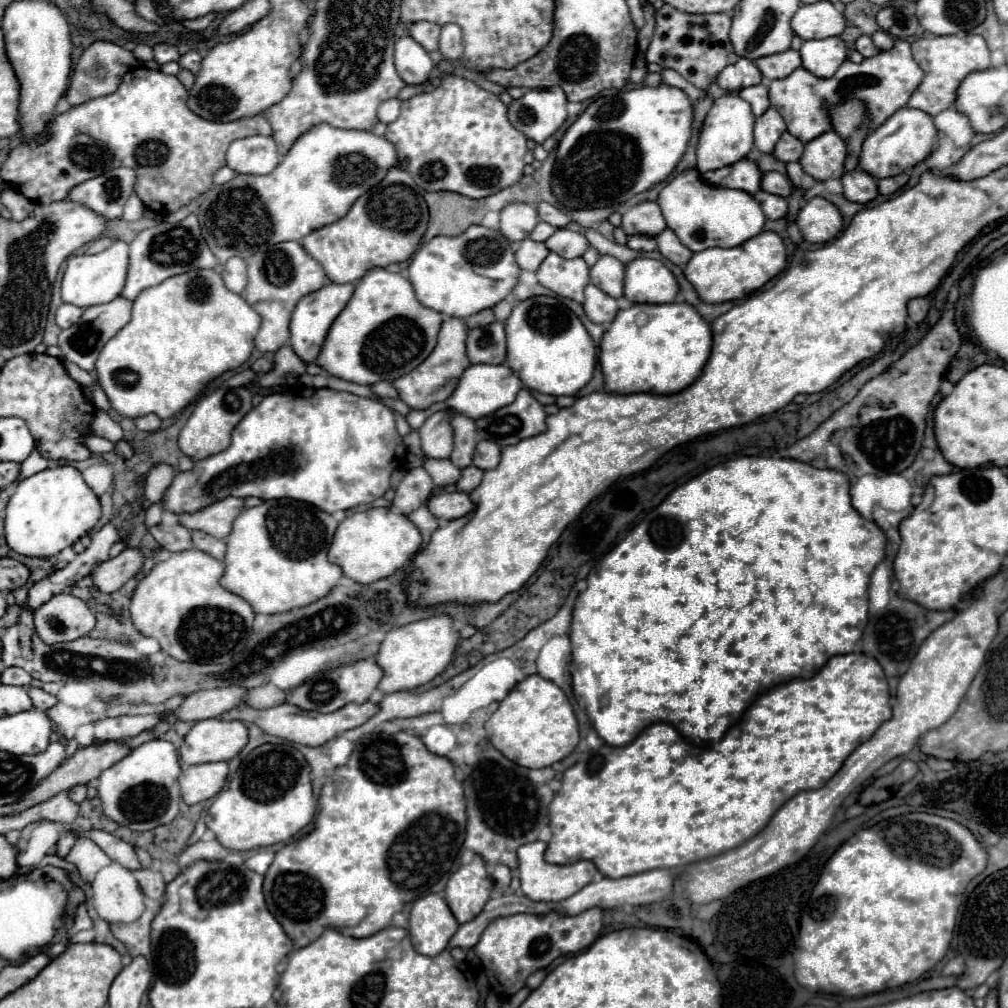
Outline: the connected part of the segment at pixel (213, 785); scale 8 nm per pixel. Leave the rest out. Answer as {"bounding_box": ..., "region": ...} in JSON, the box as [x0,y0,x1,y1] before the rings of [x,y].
{"bounding_box":[179,763,227,805],"region":[[[203,763],[203,765],[191,765],[179,775],[181,795],[187,805],[195,805],[199,801],[215,797],[227,779],[227,763]]]}

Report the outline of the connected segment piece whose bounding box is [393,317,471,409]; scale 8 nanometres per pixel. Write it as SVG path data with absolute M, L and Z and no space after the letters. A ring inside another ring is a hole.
M447 319L443 321L441 325L441 331L439 331L439 341L433 349L433 353L411 373L403 375L403 379L397 379L393 381L393 385L397 387L401 399L411 407L411 409L427 409L431 407L433 403L439 403L439 401L445 401L457 387L463 371L471 365L469 359L467 359L467 353L465 353L465 339L467 339L467 325L463 319Z

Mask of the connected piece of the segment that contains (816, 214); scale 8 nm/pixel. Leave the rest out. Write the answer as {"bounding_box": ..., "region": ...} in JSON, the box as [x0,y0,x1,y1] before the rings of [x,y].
{"bounding_box":[797,197,843,245],"region":[[[813,197],[799,211],[797,227],[807,243],[823,245],[833,241],[841,233],[843,219],[833,203],[823,197]]]}

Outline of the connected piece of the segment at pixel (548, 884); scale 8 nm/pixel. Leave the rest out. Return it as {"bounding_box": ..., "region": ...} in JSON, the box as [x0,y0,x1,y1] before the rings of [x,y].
{"bounding_box":[519,841,597,903],"region":[[[533,841],[523,847],[519,847],[519,879],[521,889],[531,901],[545,901],[545,903],[559,903],[563,899],[569,899],[577,891],[581,891],[587,883],[591,883],[597,877],[597,867],[593,861],[577,861],[571,865],[551,865],[545,861],[545,849],[547,843]]]}

